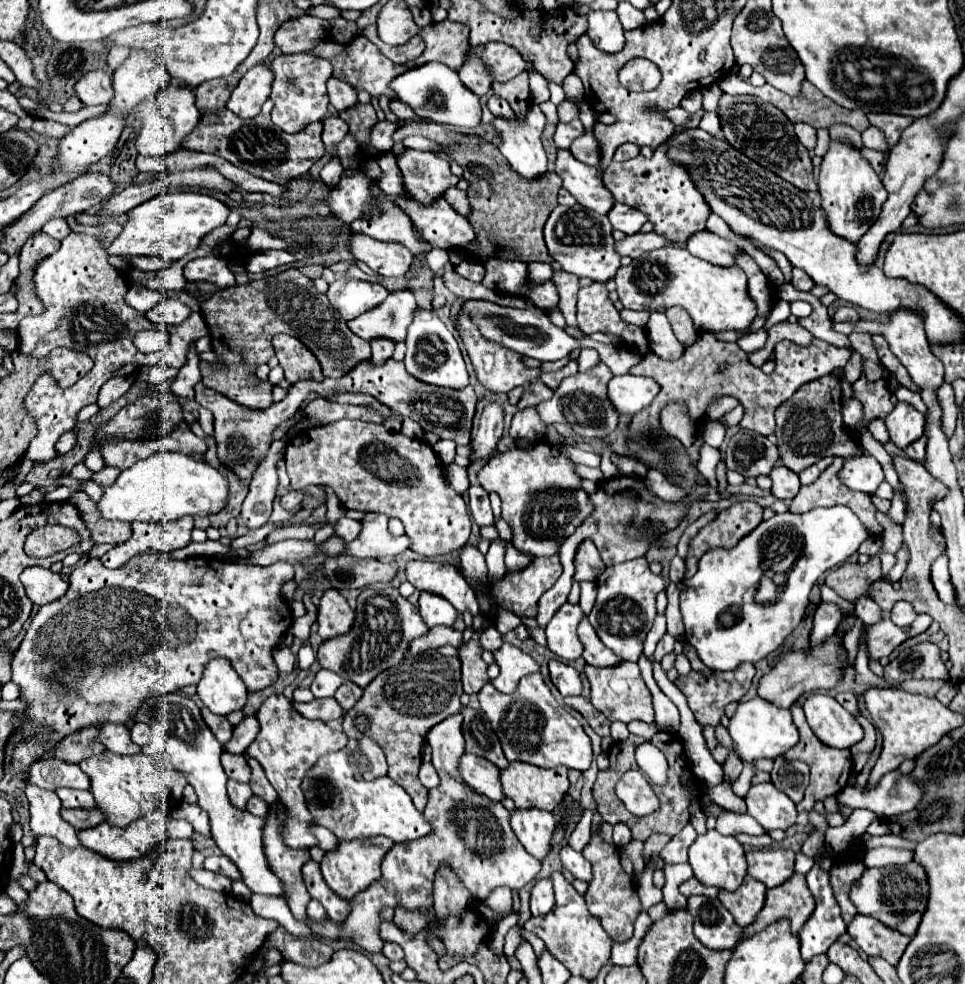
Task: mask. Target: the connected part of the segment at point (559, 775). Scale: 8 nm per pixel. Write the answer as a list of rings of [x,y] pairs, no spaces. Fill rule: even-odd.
[[[514,762],[502,770],[502,786],[506,796],[514,800],[516,808],[540,808],[552,812],[562,804],[564,794],[570,788],[568,768],[558,766],[544,770],[524,762]]]

